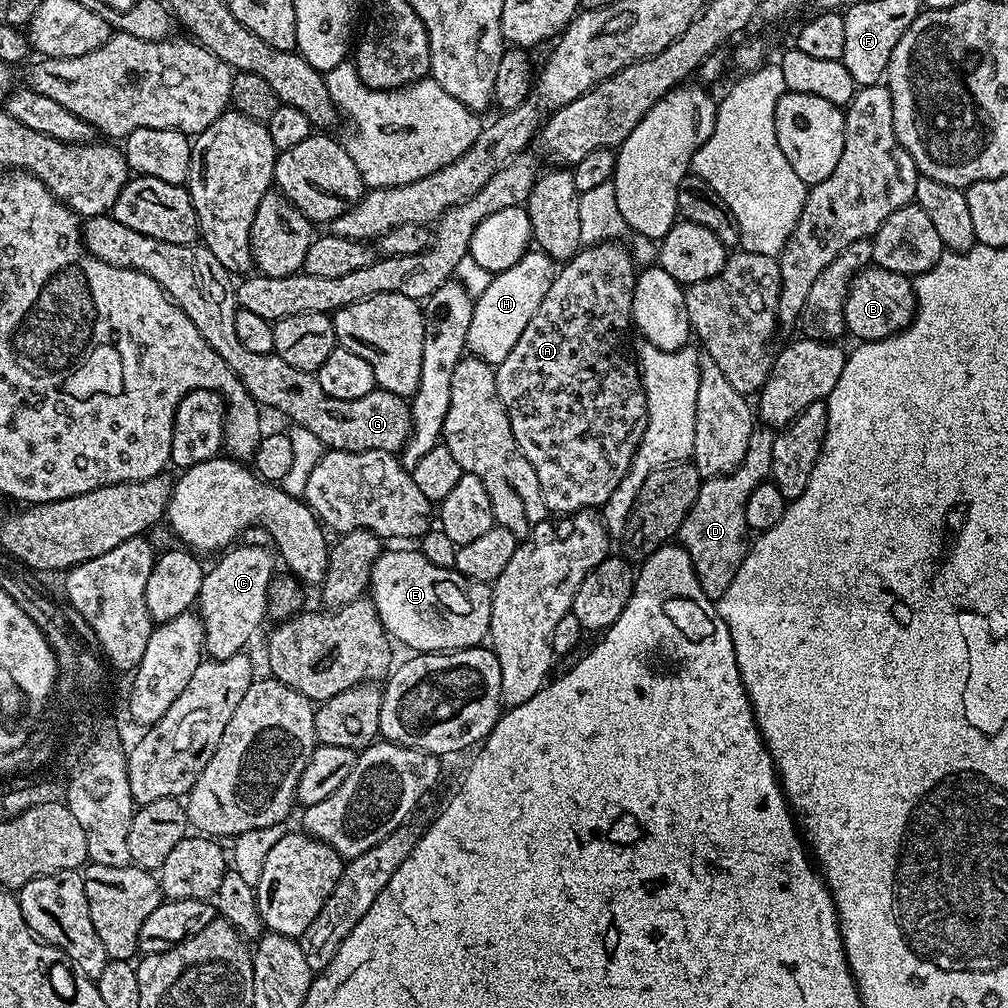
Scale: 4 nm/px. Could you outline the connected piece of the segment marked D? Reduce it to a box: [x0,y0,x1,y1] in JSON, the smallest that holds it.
[679,426,774,602]

